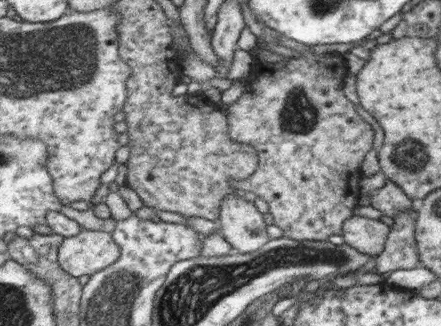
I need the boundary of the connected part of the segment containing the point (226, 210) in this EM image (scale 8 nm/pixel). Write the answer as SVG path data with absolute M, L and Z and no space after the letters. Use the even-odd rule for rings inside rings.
M241 191L232 192L221 204L219 232L233 251L242 254L255 252L271 239L262 215Z

